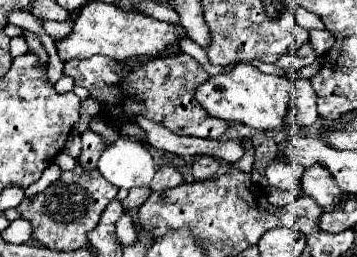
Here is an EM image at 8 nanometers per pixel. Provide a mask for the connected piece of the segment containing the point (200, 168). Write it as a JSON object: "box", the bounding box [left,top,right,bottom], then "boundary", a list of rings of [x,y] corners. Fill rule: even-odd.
{"box":[194,156,218,180],"boundary":[[[196,156],[194,158],[194,180],[210,180],[218,172],[218,160],[212,156]]]}

